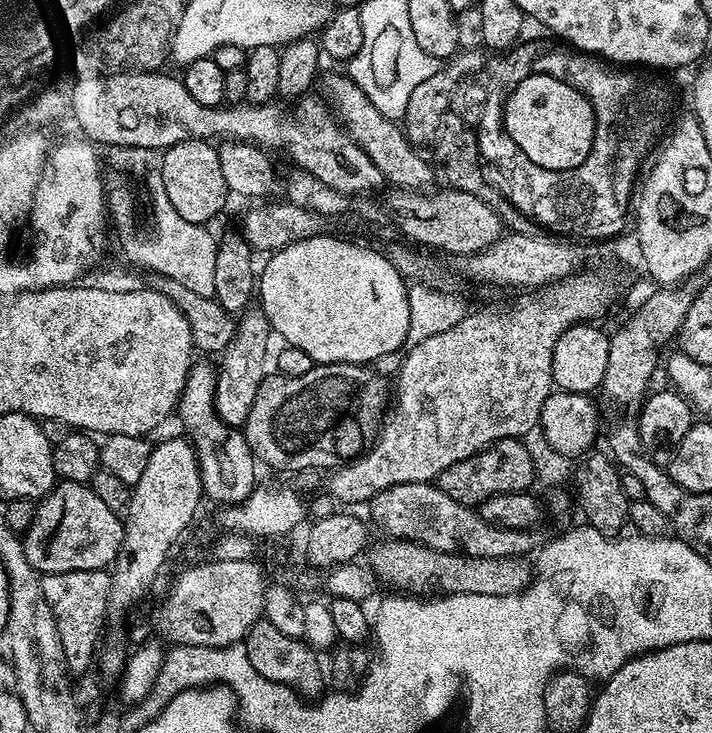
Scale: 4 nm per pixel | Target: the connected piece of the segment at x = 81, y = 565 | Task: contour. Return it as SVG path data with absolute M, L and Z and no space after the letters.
M60 480L56 487L36 504L36 513L30 522L28 531L23 533L22 539L24 541L24 549L26 550L26 562L30 562L30 566L34 571L41 574L50 572L73 572L74 570L98 570L99 568L107 569L109 566L115 565L116 555L124 542L124 526L125 521L121 519L114 510L110 510L110 506L106 506L106 502L102 502L102 498L98 498L98 494L94 494L88 484Z

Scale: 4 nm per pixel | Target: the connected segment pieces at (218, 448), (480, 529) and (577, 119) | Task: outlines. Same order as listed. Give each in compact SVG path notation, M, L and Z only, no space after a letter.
M193 363L188 371L184 389L180 395L178 417L184 423L187 439L196 449L197 462L200 463L200 477L207 499L217 500L220 506L243 504L256 487L256 468L258 461L252 455L243 431L228 427L216 412L215 386L217 369L208 364Z
M406 482L395 484L377 492L370 501L371 523L381 528L388 538L413 540L424 544L436 552L456 552L460 556L485 556L486 558L506 558L507 556L527 557L527 552L536 548L536 532L499 528L485 522L475 507L454 502L435 483Z
M539 74L529 75L525 80L517 79L517 88L509 94L505 103L504 124L510 138L531 162L545 167L546 170L570 170L571 167L580 166L590 154L595 142L596 122L590 101L573 85L568 85L558 78Z

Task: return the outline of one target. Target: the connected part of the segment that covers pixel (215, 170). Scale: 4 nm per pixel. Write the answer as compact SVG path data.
M183 140L163 149L162 155L162 179L171 205L187 221L207 225L230 200L217 145L206 140Z

